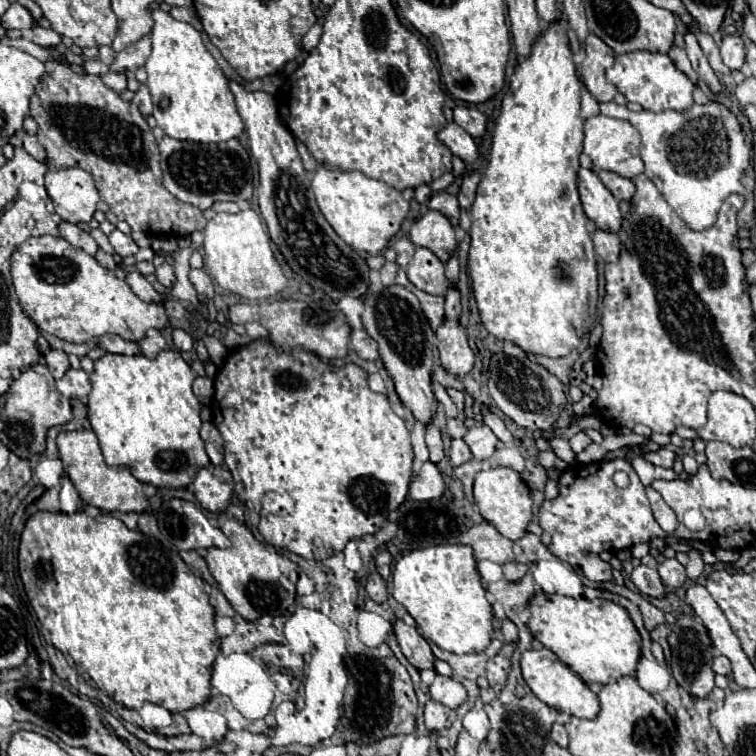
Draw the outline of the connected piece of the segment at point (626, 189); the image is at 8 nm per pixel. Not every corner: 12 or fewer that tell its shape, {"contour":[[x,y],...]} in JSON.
{"contour":[[599,171],[603,185],[619,199],[631,201],[635,185],[611,171]]}

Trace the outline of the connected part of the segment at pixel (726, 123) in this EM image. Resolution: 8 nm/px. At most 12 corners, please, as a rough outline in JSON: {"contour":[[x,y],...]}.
{"contour":[[711,101],[689,111],[601,113],[641,133],[645,175],[693,231],[731,193],[755,227],[741,125]]}

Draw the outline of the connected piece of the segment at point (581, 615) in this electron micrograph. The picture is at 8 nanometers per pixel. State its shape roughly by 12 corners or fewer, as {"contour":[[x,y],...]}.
{"contour":[[537,591],[533,637],[587,687],[635,673],[641,635],[613,601]]}

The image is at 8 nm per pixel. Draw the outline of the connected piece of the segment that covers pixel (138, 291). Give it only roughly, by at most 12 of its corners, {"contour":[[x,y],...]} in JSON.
{"contour":[[129,271],[125,283],[141,301],[161,303],[159,293],[139,271]]}

